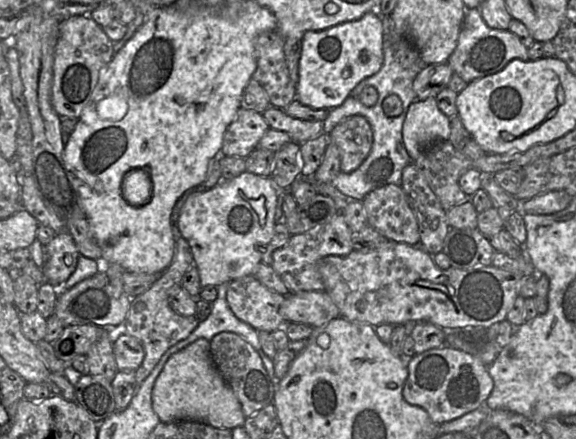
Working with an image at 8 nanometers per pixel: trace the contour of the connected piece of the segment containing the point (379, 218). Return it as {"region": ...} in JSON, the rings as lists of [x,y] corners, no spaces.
{"region":[[[388,184],[368,193],[362,200],[368,226],[388,240],[420,245],[419,228],[400,185]]]}

